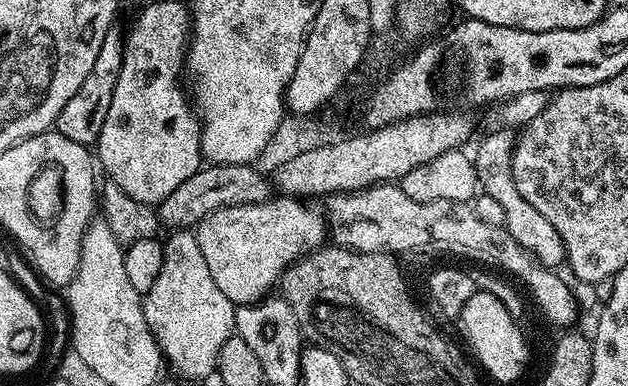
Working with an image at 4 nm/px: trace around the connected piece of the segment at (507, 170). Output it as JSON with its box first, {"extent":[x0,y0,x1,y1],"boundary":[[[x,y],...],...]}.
{"extent":[471,130,566,269],"boundary":[[[501,130],[489,132],[486,137],[486,140],[478,146],[477,153],[472,153],[471,156],[477,171],[480,191],[486,196],[495,198],[498,200],[499,206],[503,206],[505,215],[503,227],[511,234],[511,238],[515,242],[519,242],[519,246],[527,249],[544,268],[560,269],[566,263],[566,258],[563,238],[559,238],[559,230],[555,230],[555,226],[551,226],[551,222],[547,222],[547,218],[542,216],[536,214],[517,216],[519,197],[515,190],[515,178],[513,177],[513,151],[517,145],[518,133],[513,130]]]}

